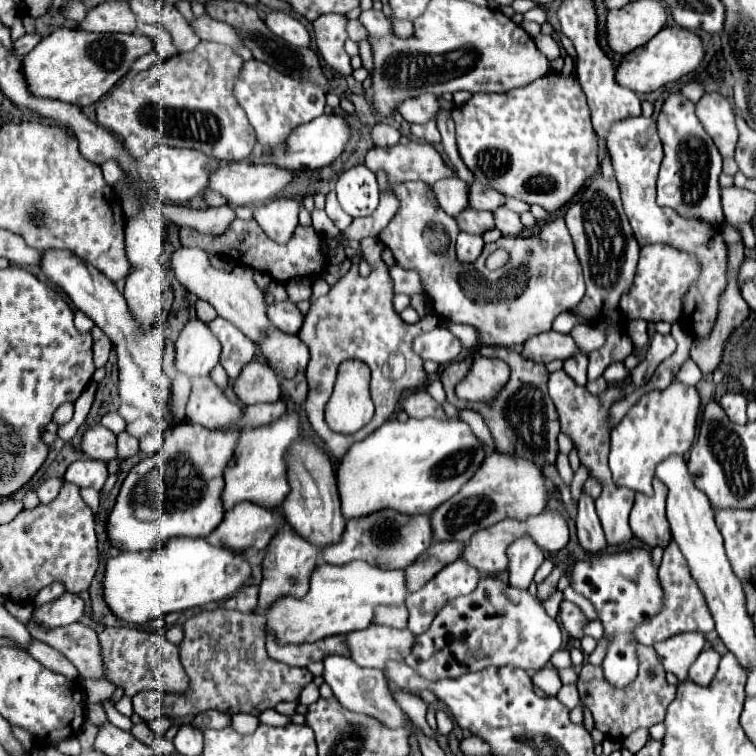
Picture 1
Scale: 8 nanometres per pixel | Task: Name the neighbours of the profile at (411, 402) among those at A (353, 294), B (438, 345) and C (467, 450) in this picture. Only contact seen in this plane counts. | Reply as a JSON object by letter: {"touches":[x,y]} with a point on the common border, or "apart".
{"A":{"touches":[407,392]},"B":"apart","C":{"touches":[427,417]}}

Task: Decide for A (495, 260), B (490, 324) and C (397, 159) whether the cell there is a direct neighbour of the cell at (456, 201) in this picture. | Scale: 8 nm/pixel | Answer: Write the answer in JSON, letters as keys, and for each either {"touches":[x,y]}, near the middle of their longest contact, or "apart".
{"A":"apart","B":{"touches":[438,203]},"C":{"touches":[441,179]}}

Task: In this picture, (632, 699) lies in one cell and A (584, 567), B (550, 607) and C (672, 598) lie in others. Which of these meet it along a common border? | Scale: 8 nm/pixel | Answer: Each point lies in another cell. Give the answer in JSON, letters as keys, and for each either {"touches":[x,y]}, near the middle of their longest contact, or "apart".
{"A":{"touches":[629,683]},"B":"apart","C":{"touches":[645,645]}}

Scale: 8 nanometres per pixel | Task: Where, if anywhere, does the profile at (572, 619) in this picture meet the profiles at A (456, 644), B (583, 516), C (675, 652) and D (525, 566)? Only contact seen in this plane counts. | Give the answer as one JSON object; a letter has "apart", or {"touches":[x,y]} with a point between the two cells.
{"A":{"touches":[561,627]},"B":"apart","C":"apart","D":"apart"}

